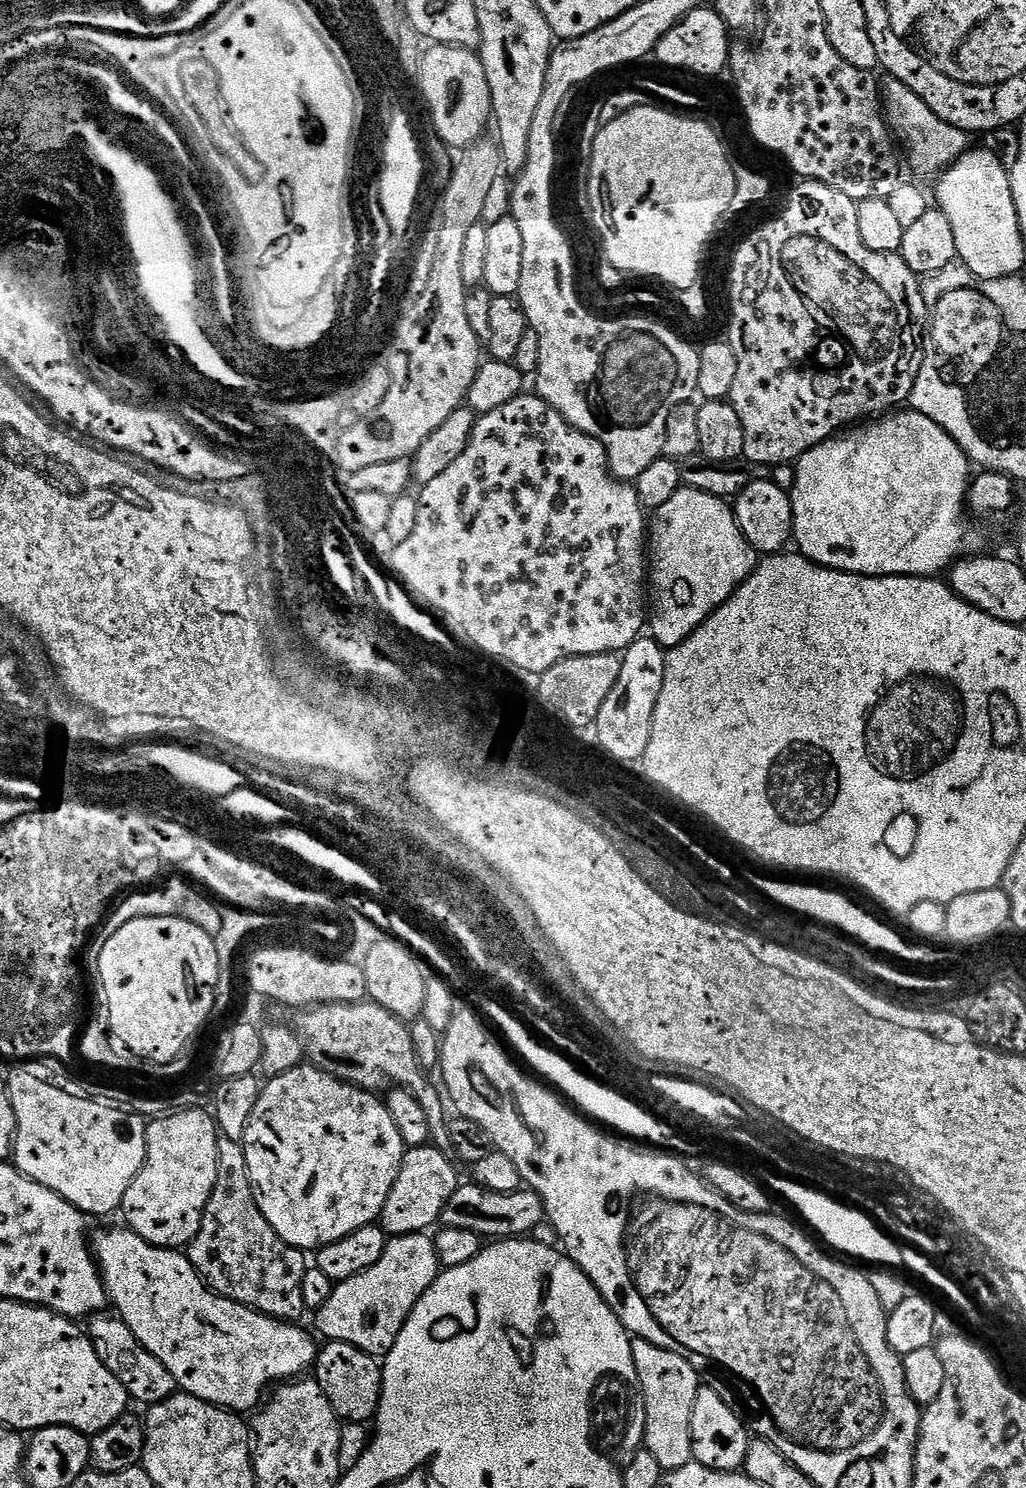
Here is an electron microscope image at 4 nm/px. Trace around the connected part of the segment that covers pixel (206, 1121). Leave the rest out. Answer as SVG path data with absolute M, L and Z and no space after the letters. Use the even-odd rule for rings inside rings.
M186 1109L174 1112L173 1116L164 1114L148 1124L146 1162L134 1182L130 1182L130 1190L126 1190L122 1213L124 1212L123 1223L146 1242L159 1248L180 1250L198 1234L206 1202L210 1202L210 1194L218 1178L218 1129L211 1111Z

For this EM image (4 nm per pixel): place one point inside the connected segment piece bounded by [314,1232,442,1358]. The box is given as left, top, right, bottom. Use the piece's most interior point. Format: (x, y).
(368, 1311)

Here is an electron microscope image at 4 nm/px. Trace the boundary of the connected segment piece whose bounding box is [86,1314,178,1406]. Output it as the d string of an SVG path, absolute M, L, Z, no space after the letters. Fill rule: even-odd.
M97 1314L87 1321L86 1331L98 1358L102 1358L102 1366L106 1366L106 1370L110 1370L110 1374L122 1382L135 1403L137 1400L143 1406L151 1406L177 1395L174 1374L170 1374L170 1370L166 1370L166 1366L162 1366L162 1362L158 1362L158 1358L154 1358L154 1354L150 1354L150 1350L146 1350L138 1338L134 1338L130 1326L126 1326L123 1320L112 1314Z

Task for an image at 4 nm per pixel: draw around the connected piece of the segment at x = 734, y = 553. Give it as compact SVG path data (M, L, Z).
M681 486L666 506L655 509L653 520L651 517L646 532L646 556L650 561L650 635L665 650L690 638L692 631L713 616L756 568L758 553L737 529L735 511L724 504L727 503L721 497Z

